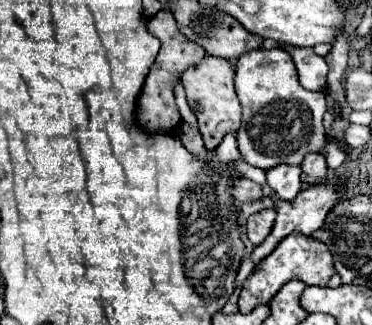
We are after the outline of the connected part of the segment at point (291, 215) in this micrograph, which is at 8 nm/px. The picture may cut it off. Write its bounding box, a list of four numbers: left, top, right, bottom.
[251,184,339,266]

